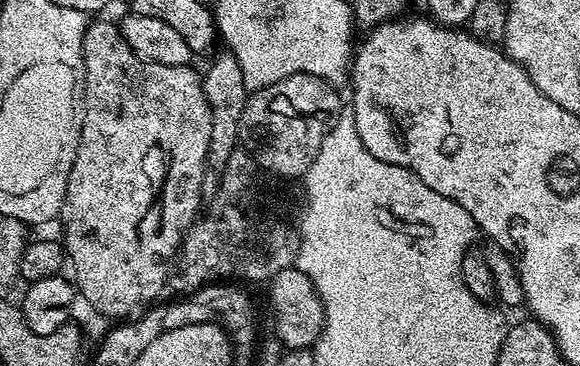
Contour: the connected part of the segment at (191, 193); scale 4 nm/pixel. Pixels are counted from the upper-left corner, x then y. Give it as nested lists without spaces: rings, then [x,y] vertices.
[[[97,20],[86,27],[83,34],[83,66],[85,67],[85,82],[83,85],[83,111],[80,113],[81,133],[79,134],[79,146],[75,154],[75,162],[71,166],[71,174],[67,178],[67,190],[65,201],[61,207],[59,225],[65,231],[63,243],[68,267],[73,267],[71,273],[75,281],[76,291],[94,308],[105,316],[117,316],[113,318],[129,318],[138,310],[152,305],[153,300],[165,288],[165,283],[170,283],[169,263],[174,263],[179,249],[189,231],[190,224],[197,219],[199,209],[203,204],[201,195],[201,183],[205,177],[205,159],[207,158],[207,146],[211,142],[211,106],[205,97],[205,91],[201,85],[203,76],[196,72],[189,64],[179,66],[167,66],[159,62],[145,60],[137,56],[127,46],[120,27],[109,20]]]

